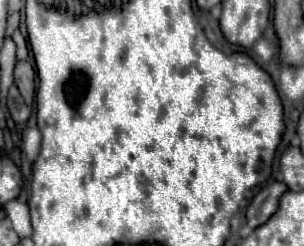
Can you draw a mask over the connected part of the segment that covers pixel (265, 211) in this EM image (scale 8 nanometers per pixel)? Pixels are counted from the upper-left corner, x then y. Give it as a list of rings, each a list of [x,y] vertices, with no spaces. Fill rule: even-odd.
[[[273,181],[269,185],[265,185],[251,201],[251,205],[247,207],[247,225],[251,229],[263,225],[279,207],[279,199],[281,195],[287,191],[287,185],[283,181]]]

